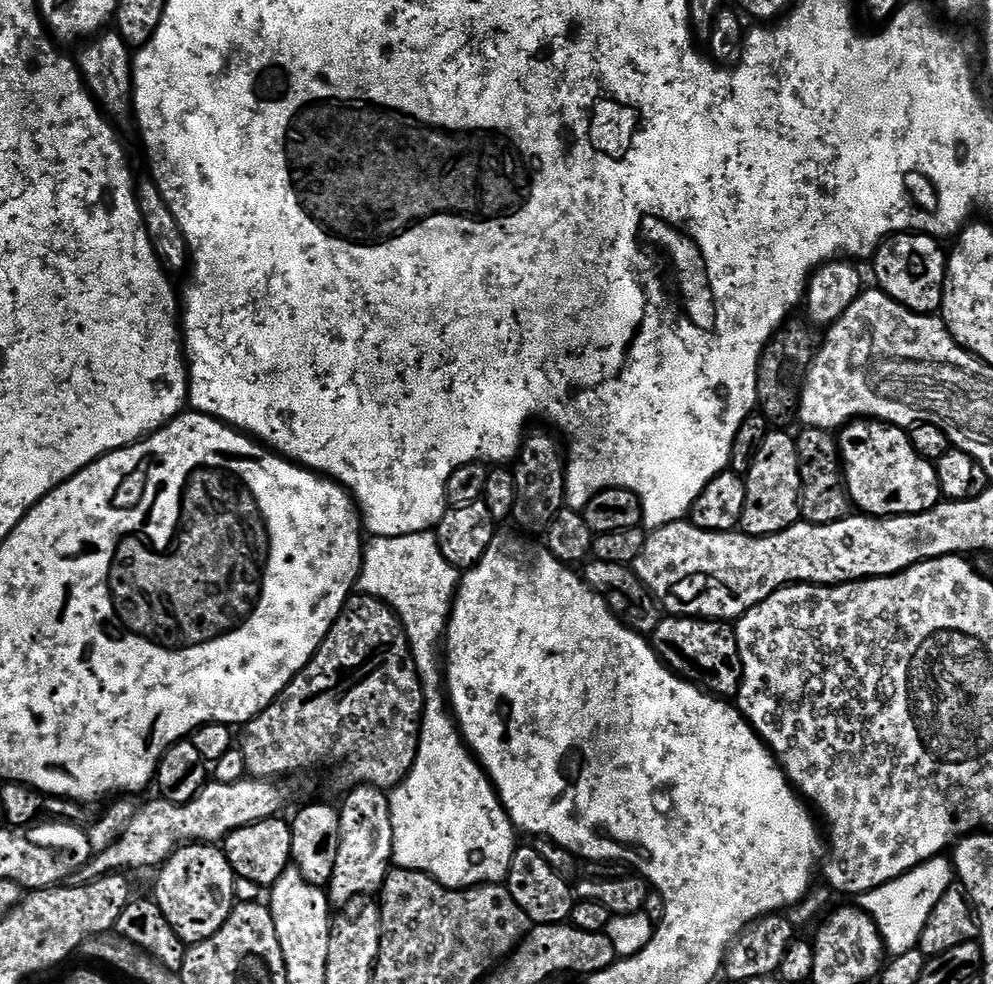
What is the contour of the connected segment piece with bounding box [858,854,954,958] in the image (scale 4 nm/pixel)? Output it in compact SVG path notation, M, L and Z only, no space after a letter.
M941 854L914 866L914 870L874 890L862 893L858 898L858 907L877 924L884 951L893 958L906 951L919 949L922 930L926 930L926 922L930 922L934 906L938 906L942 894L946 894L946 890L953 883L954 865L947 855Z

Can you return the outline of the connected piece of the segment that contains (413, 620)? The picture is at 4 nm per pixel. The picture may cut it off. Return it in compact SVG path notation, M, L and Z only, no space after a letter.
M419 532L414 535L373 537L364 549L357 589L363 595L385 601L403 624L442 624L447 627L459 581L459 569L450 566L450 562L443 557L435 533Z

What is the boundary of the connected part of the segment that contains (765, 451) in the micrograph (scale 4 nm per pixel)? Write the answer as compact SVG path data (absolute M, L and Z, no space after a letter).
M772 430L758 446L758 454L744 476L746 506L742 510L739 531L748 536L773 536L801 523L800 463L795 435L788 430Z

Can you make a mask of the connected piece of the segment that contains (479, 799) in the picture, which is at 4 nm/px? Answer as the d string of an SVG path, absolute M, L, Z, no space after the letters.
M424 693L418 758L408 777L398 787L391 789L390 814L394 830L392 864L395 867L432 876L447 888L474 888L477 884L499 884L507 881L510 862L518 847L518 832L496 795L488 773L481 768L472 749L465 744L445 693Z

